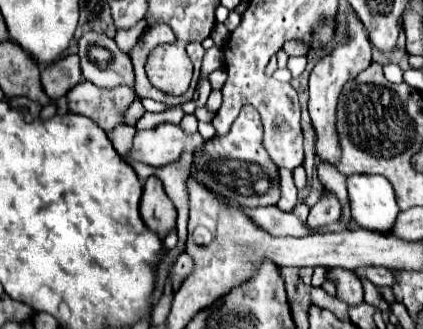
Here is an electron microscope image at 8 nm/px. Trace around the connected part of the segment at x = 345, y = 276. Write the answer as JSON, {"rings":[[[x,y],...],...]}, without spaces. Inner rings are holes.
{"rings":[[[327,269],[327,279],[335,283],[337,297],[347,305],[359,305],[363,301],[361,281],[353,271],[347,269]]]}

